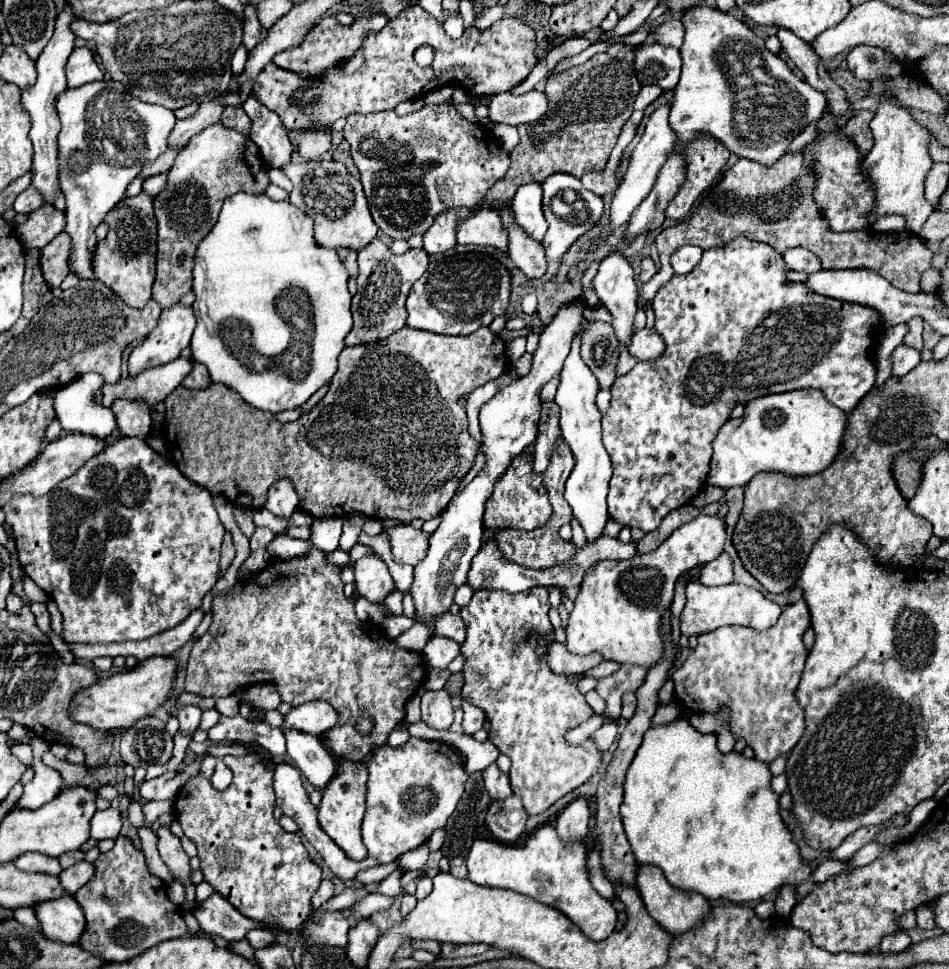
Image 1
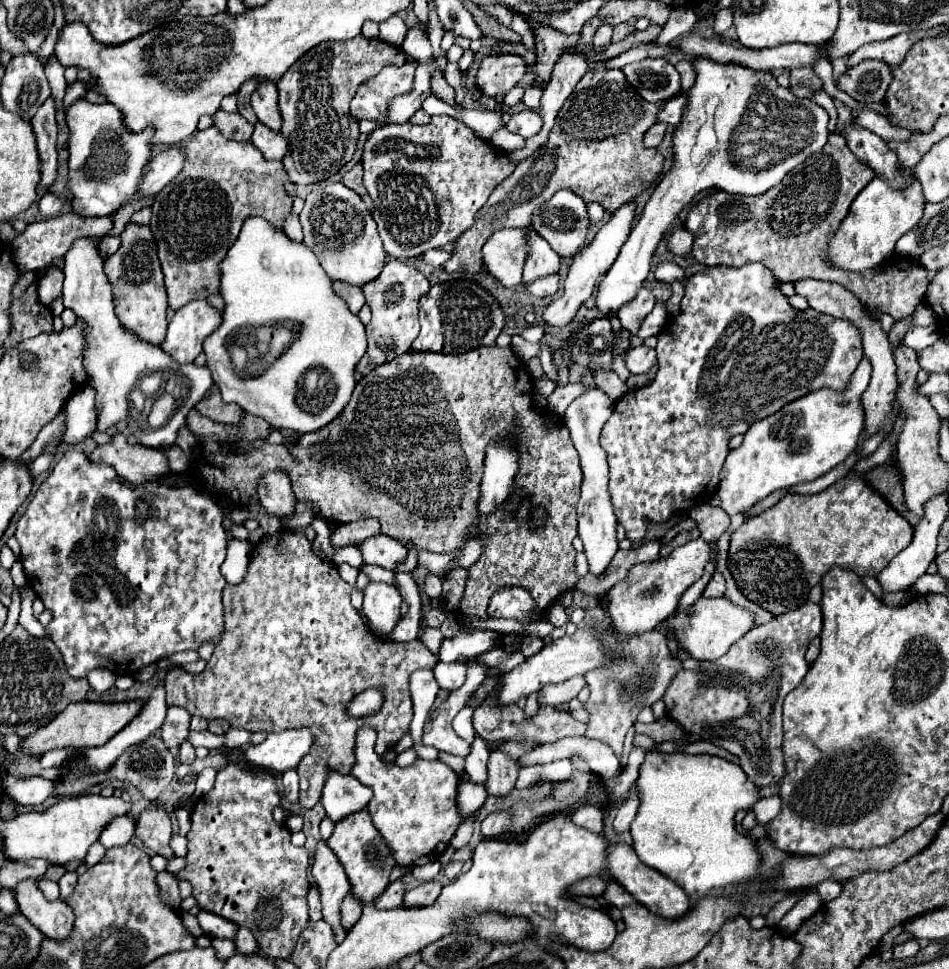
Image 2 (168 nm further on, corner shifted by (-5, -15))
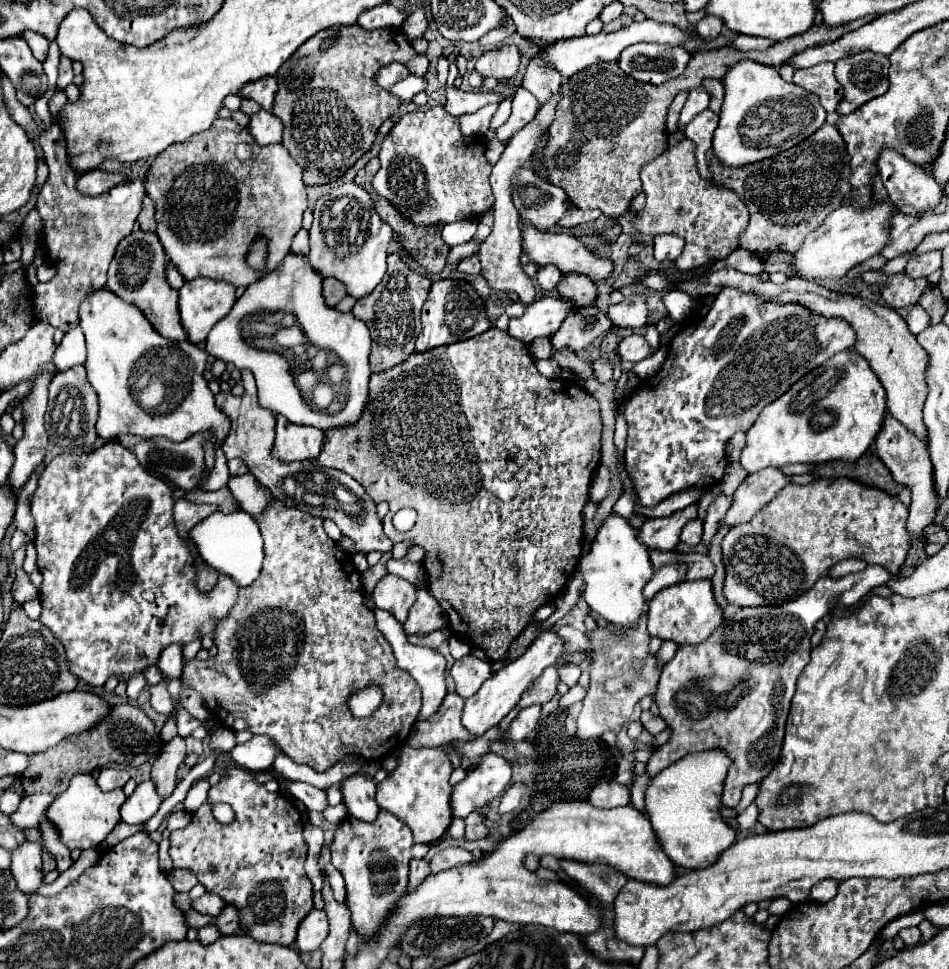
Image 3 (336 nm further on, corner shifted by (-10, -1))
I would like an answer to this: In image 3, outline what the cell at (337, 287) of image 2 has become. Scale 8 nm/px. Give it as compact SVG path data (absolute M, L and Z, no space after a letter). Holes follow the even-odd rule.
M328 277L328 279L324 279L324 297L326 297L326 303L328 305L336 305L338 301L342 301L344 297L348 295L348 291L346 291L346 287L342 285L342 281L338 281L338 279L334 279L334 277Z

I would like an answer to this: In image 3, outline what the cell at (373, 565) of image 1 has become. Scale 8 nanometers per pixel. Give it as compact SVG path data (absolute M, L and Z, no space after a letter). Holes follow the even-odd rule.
M398 575L382 577L372 591L374 605L378 609L390 611L400 623L406 621L406 613L414 603L414 597L416 597L414 585Z

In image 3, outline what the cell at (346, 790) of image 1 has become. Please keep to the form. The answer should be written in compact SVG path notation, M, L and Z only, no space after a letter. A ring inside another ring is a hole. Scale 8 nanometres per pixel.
M380 811L372 823L358 821L348 815L338 825L330 845L330 861L346 881L346 907L352 913L352 925L360 937L362 933L370 933L370 929L374 929L374 925L386 917L386 909L390 909L390 905L394 905L394 901L406 891L412 845L414 841L410 829L398 821L398 817L386 811Z

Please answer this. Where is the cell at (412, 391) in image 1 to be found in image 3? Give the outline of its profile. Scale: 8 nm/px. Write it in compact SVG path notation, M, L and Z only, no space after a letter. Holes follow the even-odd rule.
M490 327L486 333L458 341L452 345L444 345L438 349L430 349L424 353L410 353L410 357L392 369L386 369L382 373L374 373L370 377L370 391L368 391L368 403L360 415L360 419L354 425L334 427L326 431L322 451L314 459L314 465L318 467L334 467L352 479L356 479L368 497L376 503L388 501L390 511L384 517L384 533L394 541L414 539L416 545L426 549L424 569L428 573L428 591L432 597L440 603L448 617L448 625L456 635L468 637L472 645L488 651L492 661L502 659L510 647L510 643L518 637L518 633L526 627L530 621L530 615L544 603L554 601L560 591L566 587L566 571L568 581L574 575L578 561L580 561L580 541L582 541L582 509L588 501L588 489L590 481L594 477L594 471L600 463L600 433L602 433L602 421L600 421L600 407L598 401L586 393L584 389L578 389L574 381L566 383L562 379L546 379L538 373L536 363L532 355L528 357L528 347L524 341L518 341L516 337L508 335L506 331L500 331L496 327ZM402 507L412 507L418 513L416 525L412 531L398 531L392 523L394 513L398 513Z

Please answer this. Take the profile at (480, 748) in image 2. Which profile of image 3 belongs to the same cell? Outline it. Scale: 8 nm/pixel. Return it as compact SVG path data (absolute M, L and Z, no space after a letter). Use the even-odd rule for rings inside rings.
M482 755L480 763L468 771L468 777L452 791L454 817L466 817L476 807L490 803L510 783L512 767L500 755Z

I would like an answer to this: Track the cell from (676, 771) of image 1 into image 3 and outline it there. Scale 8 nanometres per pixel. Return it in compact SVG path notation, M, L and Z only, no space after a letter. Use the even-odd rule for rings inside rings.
M706 749L678 759L658 773L646 791L646 817L666 857L684 869L706 869L736 841L736 831L722 819L722 789L734 761L724 749Z

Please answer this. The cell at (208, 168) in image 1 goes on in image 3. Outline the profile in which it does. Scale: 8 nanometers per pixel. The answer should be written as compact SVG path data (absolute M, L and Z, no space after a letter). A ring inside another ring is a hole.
M218 117L210 129L170 145L150 163L150 169L154 169L154 181L150 181L148 195L156 205L156 233L168 259L186 281L210 277L246 287L258 277L244 261L250 241L256 235L270 239L268 269L274 269L302 227L302 213L308 207L302 167L282 143L258 145L232 119ZM240 141L252 147L248 161L240 161L234 153Z

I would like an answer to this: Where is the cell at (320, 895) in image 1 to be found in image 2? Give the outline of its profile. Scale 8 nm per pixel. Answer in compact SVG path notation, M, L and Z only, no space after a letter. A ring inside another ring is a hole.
M309 885L307 903L309 906L309 917L311 917L311 921L319 921L319 919L321 919L321 903L319 903L319 891L317 891L313 885Z

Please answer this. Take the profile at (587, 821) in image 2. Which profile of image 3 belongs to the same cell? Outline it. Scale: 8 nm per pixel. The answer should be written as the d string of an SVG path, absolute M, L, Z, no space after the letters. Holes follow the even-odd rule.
M606 781L606 783L598 783L596 787L592 787L588 795L588 803L594 807L602 807L602 809L622 807L630 803L630 793L624 785L616 781Z

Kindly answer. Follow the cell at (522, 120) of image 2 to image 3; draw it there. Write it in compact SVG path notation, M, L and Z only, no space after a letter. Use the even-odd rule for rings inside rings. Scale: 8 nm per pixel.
M518 87L512 97L512 115L510 119L496 129L496 137L502 141L508 141L518 129L522 129L538 111L538 99L532 97L530 91Z

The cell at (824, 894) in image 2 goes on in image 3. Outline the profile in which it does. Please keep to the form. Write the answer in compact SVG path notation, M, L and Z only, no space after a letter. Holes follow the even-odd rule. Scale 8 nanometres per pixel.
M824 879L824 881L818 881L818 885L814 885L814 889L810 891L810 899L814 901L830 901L834 897L838 889L838 881L832 881L832 879Z

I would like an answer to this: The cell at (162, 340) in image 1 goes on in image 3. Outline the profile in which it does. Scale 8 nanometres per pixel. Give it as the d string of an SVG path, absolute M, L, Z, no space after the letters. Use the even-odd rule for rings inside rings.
M206 277L184 283L178 305L184 333L192 345L202 343L216 321L230 313L236 301L234 291L232 285Z

